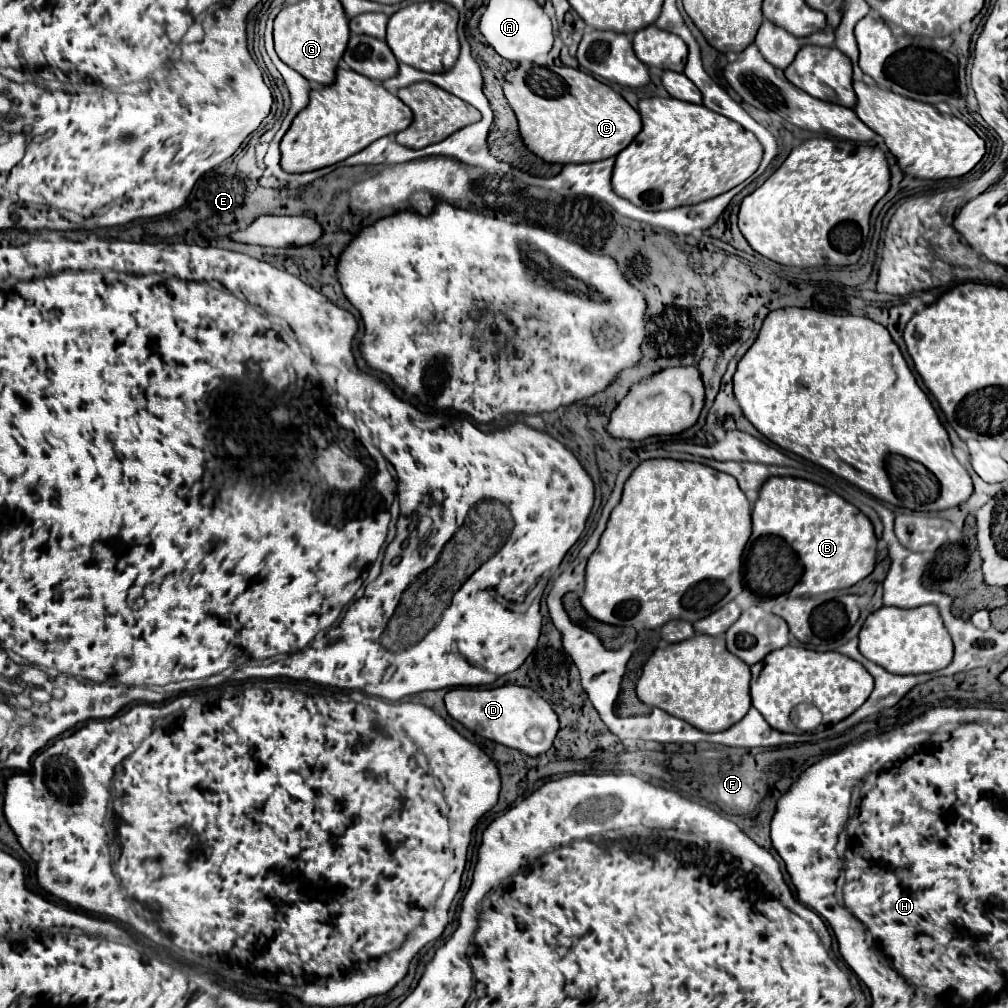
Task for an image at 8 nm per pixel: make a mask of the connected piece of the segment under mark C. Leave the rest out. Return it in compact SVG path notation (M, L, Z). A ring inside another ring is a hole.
M519 64L505 74L503 90L519 120L525 146L551 164L599 162L617 156L641 130L635 108L607 84L577 68L559 68L559 74L535 66Z

